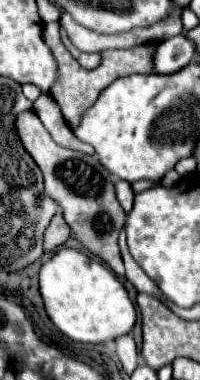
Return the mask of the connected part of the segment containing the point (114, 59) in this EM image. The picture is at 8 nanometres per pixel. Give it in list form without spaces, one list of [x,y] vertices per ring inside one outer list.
[[[58,21],[46,23],[44,31],[42,31],[42,37],[44,37],[46,45],[52,49],[52,53],[56,55],[56,61],[58,61],[60,79],[50,89],[50,93],[58,101],[58,105],[62,107],[62,113],[64,113],[66,121],[76,121],[76,125],[78,125],[80,123],[80,115],[84,115],[84,111],[88,107],[92,107],[92,103],[96,103],[100,91],[104,91],[104,87],[108,87],[118,77],[126,77],[126,75],[132,75],[132,73],[152,73],[152,51],[158,47],[158,43],[154,43],[154,45],[140,45],[140,47],[132,47],[132,49],[110,49],[110,51],[104,51],[102,53],[102,63],[96,69],[88,71],[64,47],[64,43],[60,41],[58,27],[60,27]]]

